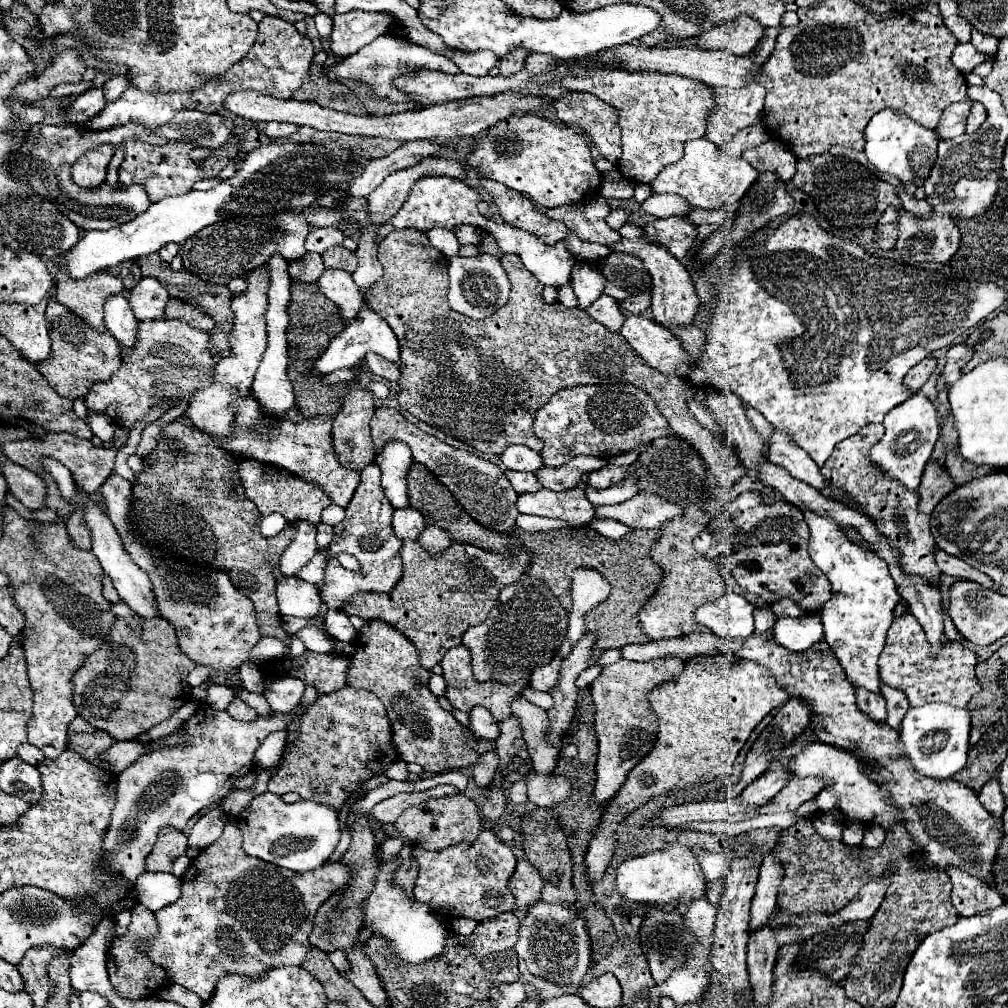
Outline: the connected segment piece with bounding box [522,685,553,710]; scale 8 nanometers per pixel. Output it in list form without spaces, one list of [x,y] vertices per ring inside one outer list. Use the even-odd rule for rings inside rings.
[[[529,685],[523,690],[522,696],[543,710],[548,710],[553,706],[553,699],[549,693],[535,690]]]

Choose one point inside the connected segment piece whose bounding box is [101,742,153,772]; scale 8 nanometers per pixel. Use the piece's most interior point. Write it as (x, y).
(119, 756)

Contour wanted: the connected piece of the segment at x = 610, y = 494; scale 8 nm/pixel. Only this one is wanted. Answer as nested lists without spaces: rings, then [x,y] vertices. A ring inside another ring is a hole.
[[[583,484],[583,490],[587,494],[587,500],[593,504],[593,506],[605,506],[605,504],[619,504],[619,502],[625,502],[629,500],[631,496],[635,494],[623,494],[623,488],[621,486],[609,486],[607,490],[595,490],[595,488],[587,488]]]

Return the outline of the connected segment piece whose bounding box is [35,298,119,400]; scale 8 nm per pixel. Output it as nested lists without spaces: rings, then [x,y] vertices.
[[[57,298],[49,300],[45,320],[51,338],[51,356],[35,364],[35,368],[63,398],[75,400],[77,396],[85,396],[93,382],[107,380],[111,372],[119,370],[119,342],[109,332],[95,332],[85,320],[63,308]]]

